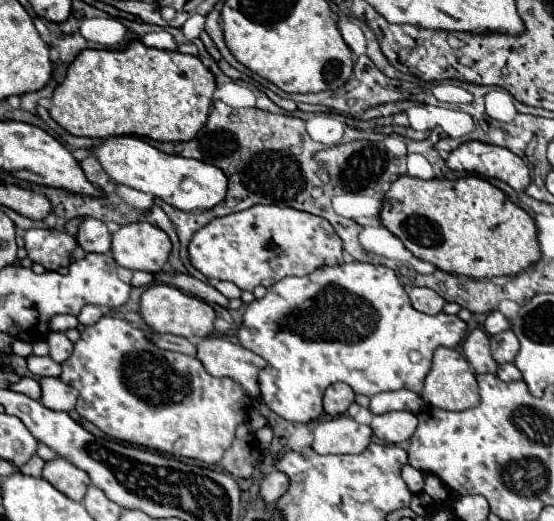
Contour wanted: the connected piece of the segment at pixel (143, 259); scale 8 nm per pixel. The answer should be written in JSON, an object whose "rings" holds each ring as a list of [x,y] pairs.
{"rings":[[[148,222],[124,224],[112,234],[112,256],[118,266],[144,272],[160,272],[172,250],[170,238]]]}

